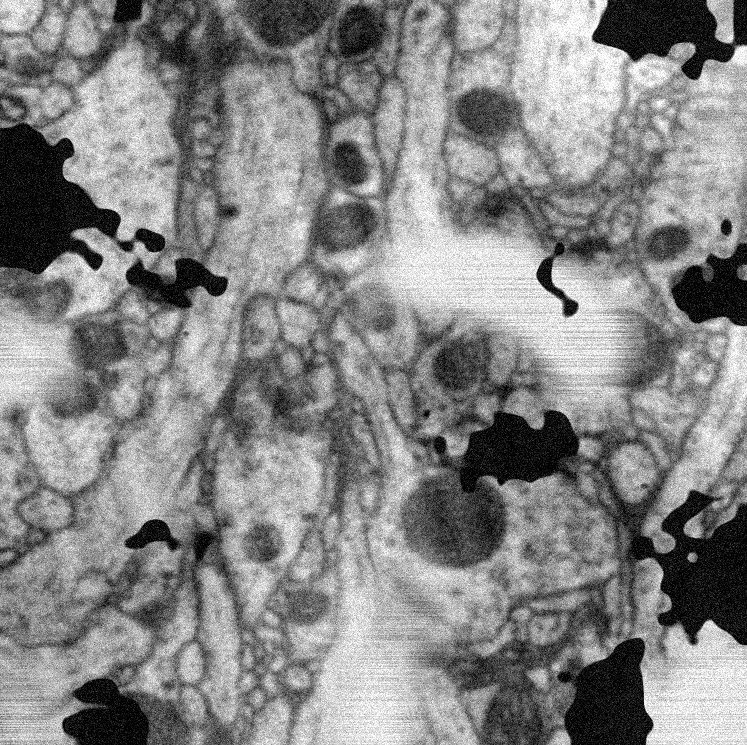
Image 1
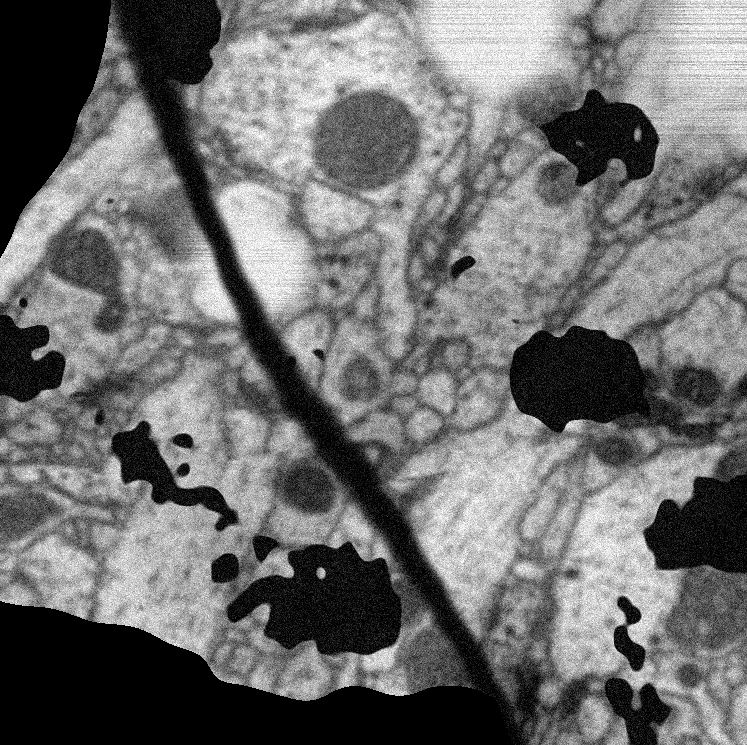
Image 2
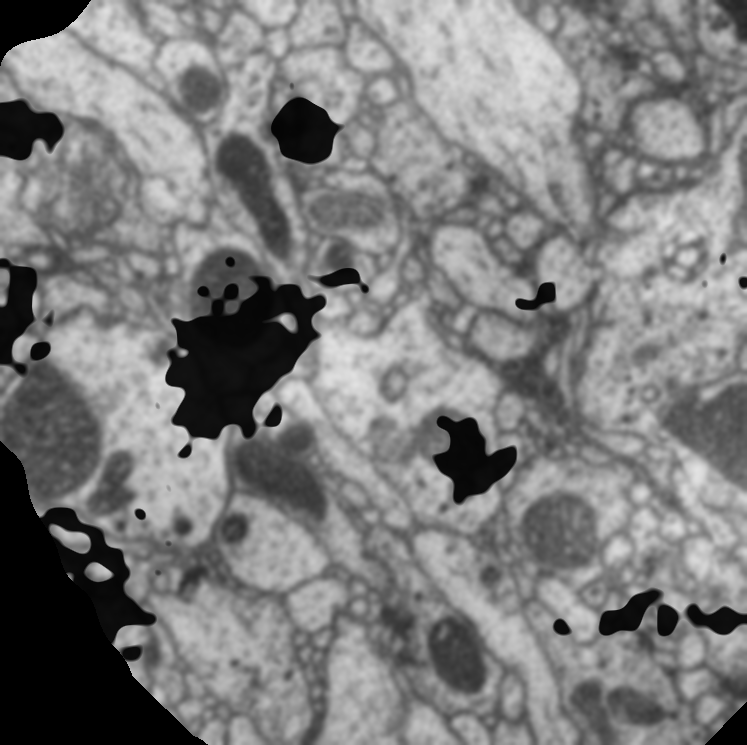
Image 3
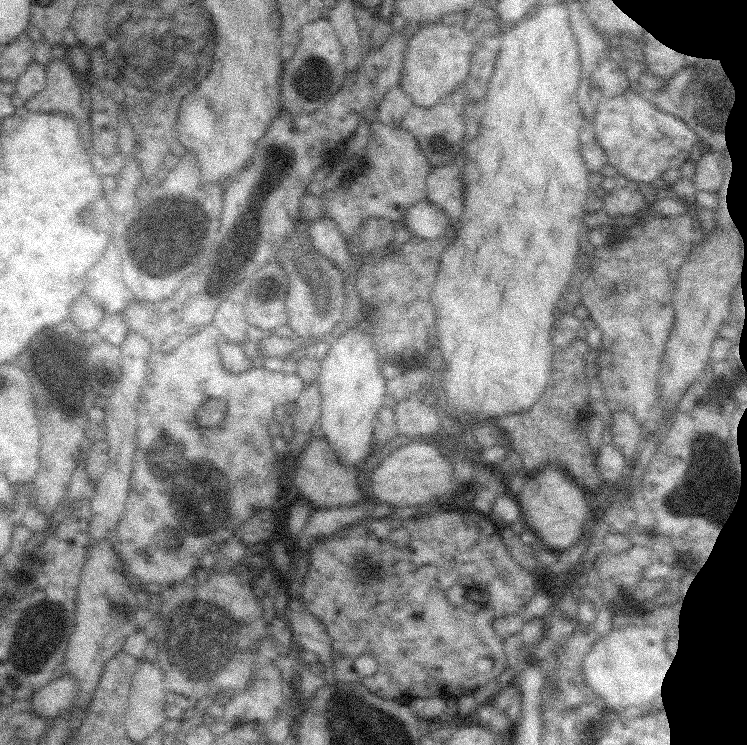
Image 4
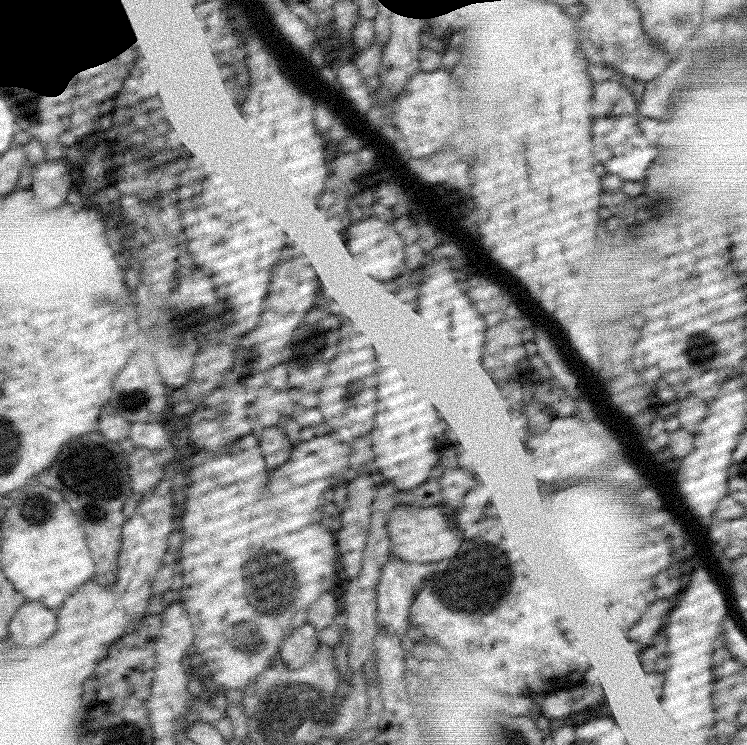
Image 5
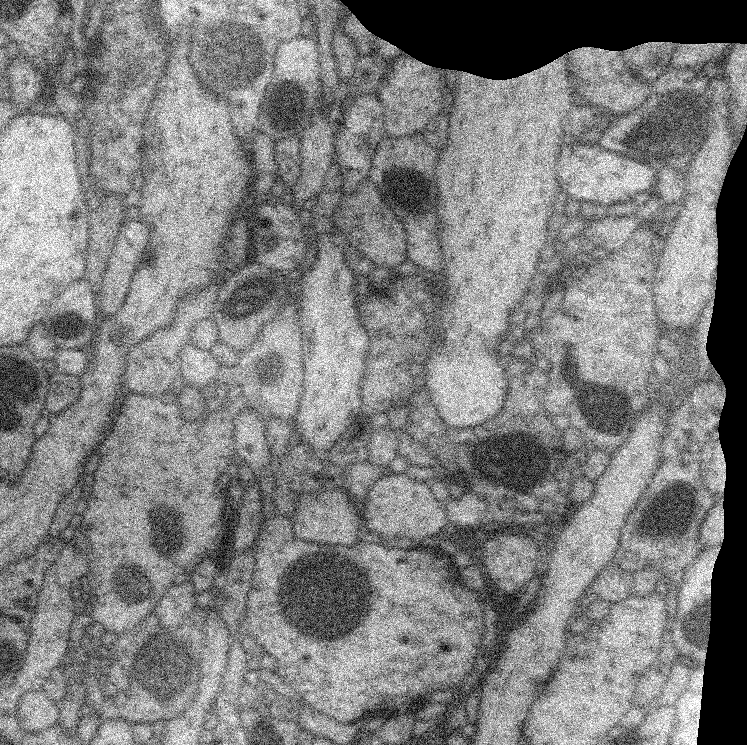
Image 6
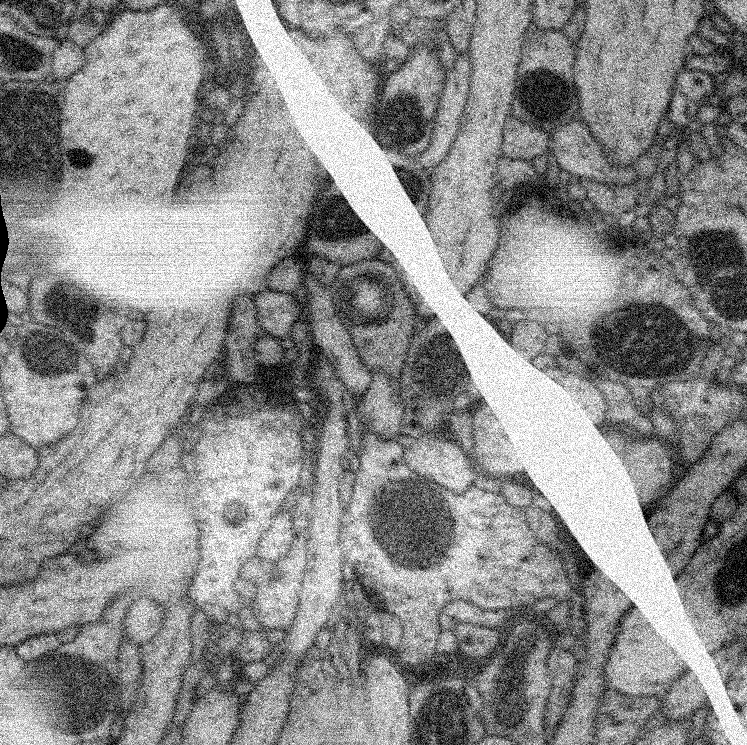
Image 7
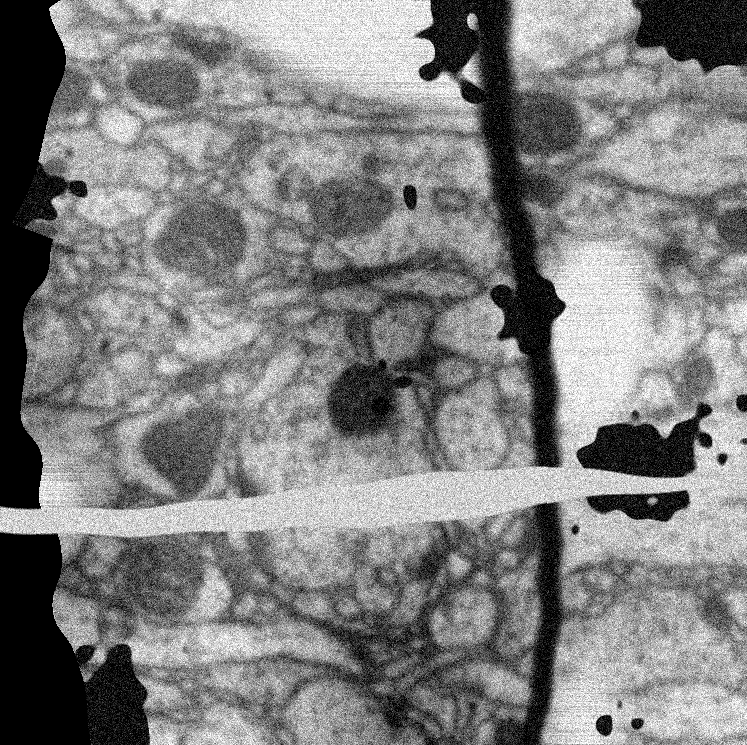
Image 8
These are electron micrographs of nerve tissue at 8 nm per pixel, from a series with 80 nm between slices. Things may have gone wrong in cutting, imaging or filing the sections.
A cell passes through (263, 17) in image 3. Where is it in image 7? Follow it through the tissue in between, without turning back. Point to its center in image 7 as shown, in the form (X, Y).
(555, 4)

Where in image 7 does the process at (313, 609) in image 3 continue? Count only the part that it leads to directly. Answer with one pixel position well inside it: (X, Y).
(9, 457)

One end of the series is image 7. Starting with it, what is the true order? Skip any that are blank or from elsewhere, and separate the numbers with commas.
7, 1, 2, 6, 5, 8, 4, 3

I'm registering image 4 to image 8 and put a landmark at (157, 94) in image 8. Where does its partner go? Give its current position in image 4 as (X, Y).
(46, 643)

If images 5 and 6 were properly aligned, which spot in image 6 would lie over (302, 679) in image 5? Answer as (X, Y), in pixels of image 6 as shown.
(177, 632)

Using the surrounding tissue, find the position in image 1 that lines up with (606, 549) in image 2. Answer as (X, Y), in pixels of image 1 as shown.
(135, 197)

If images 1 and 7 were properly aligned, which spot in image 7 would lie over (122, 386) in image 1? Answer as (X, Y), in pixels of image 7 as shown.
(99, 348)

